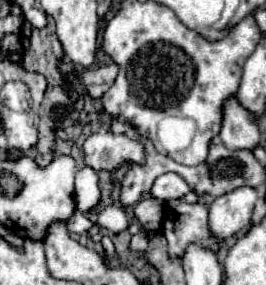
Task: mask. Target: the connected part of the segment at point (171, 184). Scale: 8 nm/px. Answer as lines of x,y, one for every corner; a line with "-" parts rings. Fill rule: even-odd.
168,172
156,178
154,186
152,186
152,196
158,200
174,200
174,198
184,198
190,192
190,186
186,184
186,180
182,180
178,174

